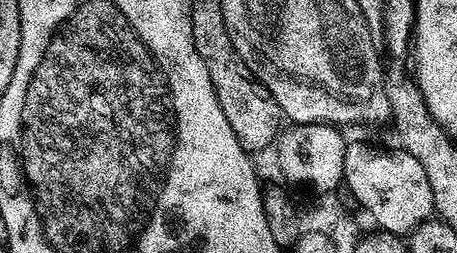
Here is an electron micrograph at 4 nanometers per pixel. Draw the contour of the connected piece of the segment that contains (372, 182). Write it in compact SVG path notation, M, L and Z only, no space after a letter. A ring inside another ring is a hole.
M352 140L345 151L343 180L359 200L359 209L368 209L382 232L410 235L423 221L432 220L433 190L429 188L429 179L421 163L401 147L394 148L384 153L371 153L365 142Z

